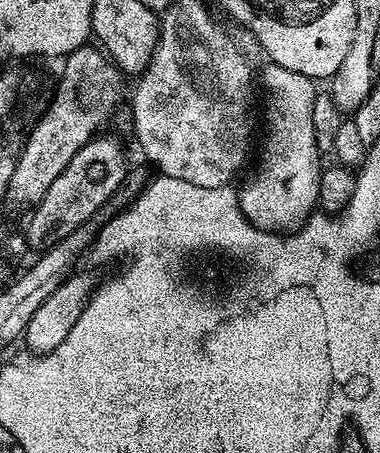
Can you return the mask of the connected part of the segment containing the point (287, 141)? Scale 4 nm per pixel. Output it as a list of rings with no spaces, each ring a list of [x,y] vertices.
[[[266,65],[266,68],[261,68],[260,71],[260,87],[266,90],[266,144],[262,147],[262,156],[258,159],[258,168],[254,171],[254,176],[247,181],[238,191],[238,204],[241,205],[242,211],[248,217],[250,223],[255,223],[257,227],[262,227],[266,231],[276,231],[279,233],[289,232],[291,229],[297,228],[299,225],[306,222],[311,215],[315,214],[316,208],[319,206],[318,194],[320,193],[320,179],[324,163],[320,158],[320,152],[316,145],[316,133],[312,133],[312,105],[314,104],[314,96],[316,94],[315,80],[304,77],[304,73],[292,73],[292,69],[284,69],[283,67],[275,67]]]

